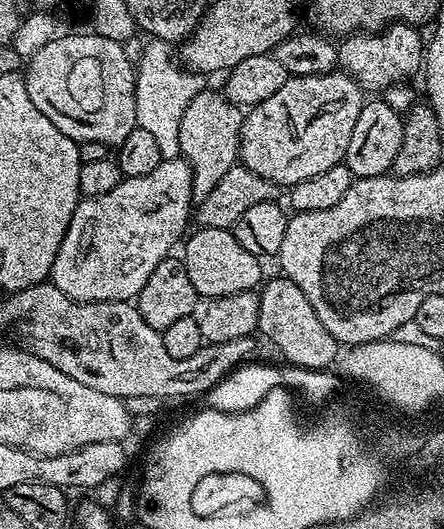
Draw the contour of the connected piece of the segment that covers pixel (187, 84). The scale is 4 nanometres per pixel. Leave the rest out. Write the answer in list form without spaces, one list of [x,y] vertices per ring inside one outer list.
[[[152,38],[144,41],[141,57],[136,57],[137,85],[135,86],[135,114],[137,126],[147,130],[159,146],[163,160],[175,160],[181,156],[179,150],[179,122],[183,122],[183,110],[191,106],[195,94],[206,91],[206,77],[200,72],[191,72],[175,59],[174,45],[166,40]]]

